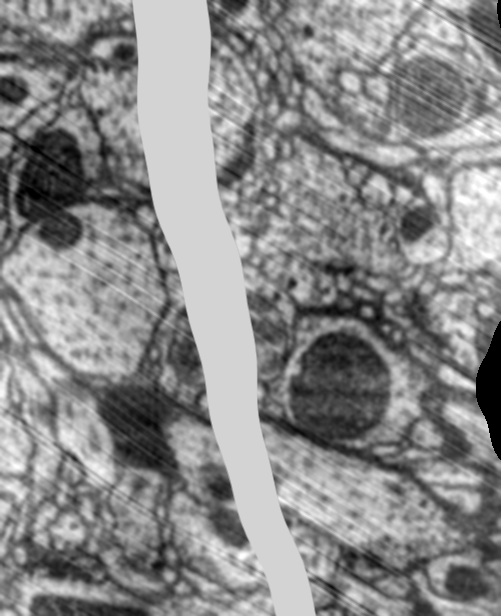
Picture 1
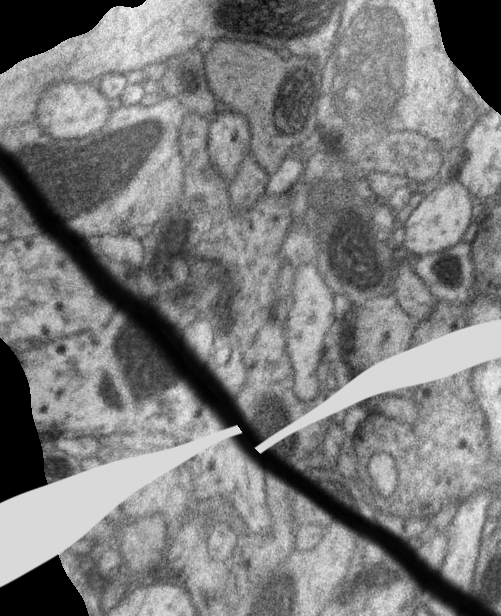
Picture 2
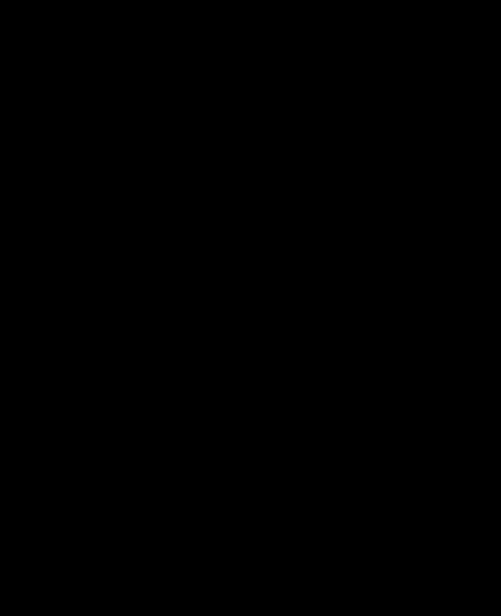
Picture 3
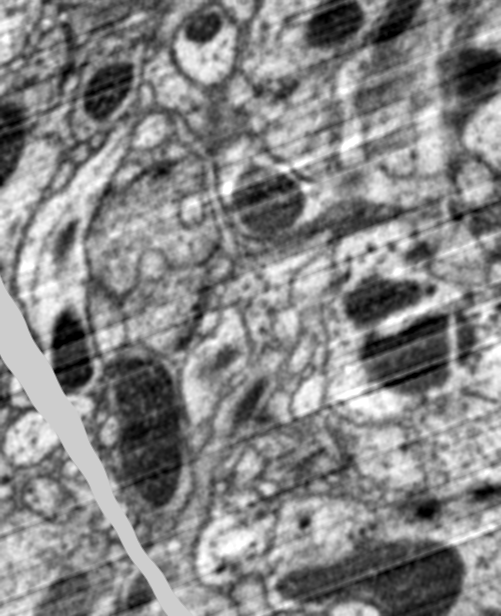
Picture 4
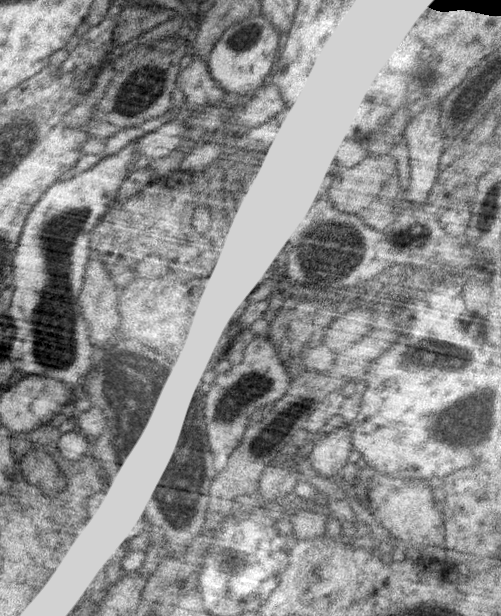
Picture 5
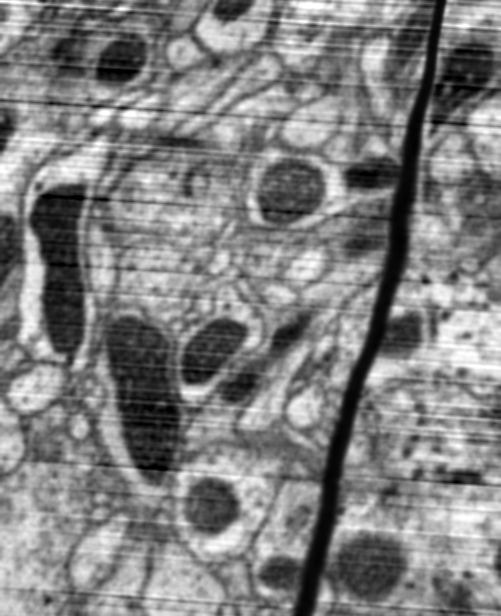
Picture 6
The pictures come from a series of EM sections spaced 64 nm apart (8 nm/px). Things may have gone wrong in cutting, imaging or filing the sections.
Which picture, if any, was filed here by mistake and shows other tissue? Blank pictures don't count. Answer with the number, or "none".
1

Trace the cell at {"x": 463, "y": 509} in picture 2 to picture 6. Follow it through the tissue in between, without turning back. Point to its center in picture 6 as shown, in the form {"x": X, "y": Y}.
{"x": 58, "y": 316}

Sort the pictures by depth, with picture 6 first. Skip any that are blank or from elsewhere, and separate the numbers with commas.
6, 5, 4, 2

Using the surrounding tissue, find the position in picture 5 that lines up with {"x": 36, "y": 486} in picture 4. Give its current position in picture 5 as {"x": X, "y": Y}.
{"x": 33, "y": 457}

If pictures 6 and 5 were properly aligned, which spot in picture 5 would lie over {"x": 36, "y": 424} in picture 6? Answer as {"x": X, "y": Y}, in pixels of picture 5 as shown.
{"x": 26, "y": 442}

